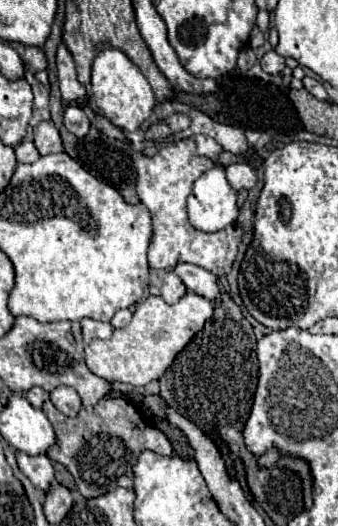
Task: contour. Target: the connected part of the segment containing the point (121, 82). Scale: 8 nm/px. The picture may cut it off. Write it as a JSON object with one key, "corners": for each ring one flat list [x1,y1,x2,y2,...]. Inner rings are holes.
{"corners":[[108,47,94,57,90,85,92,85,92,99,98,105,98,109,104,113,106,119,110,119,112,125,124,131,136,131,150,117,150,111,156,103,152,87,146,81,146,77,120,49,114,47]]}

